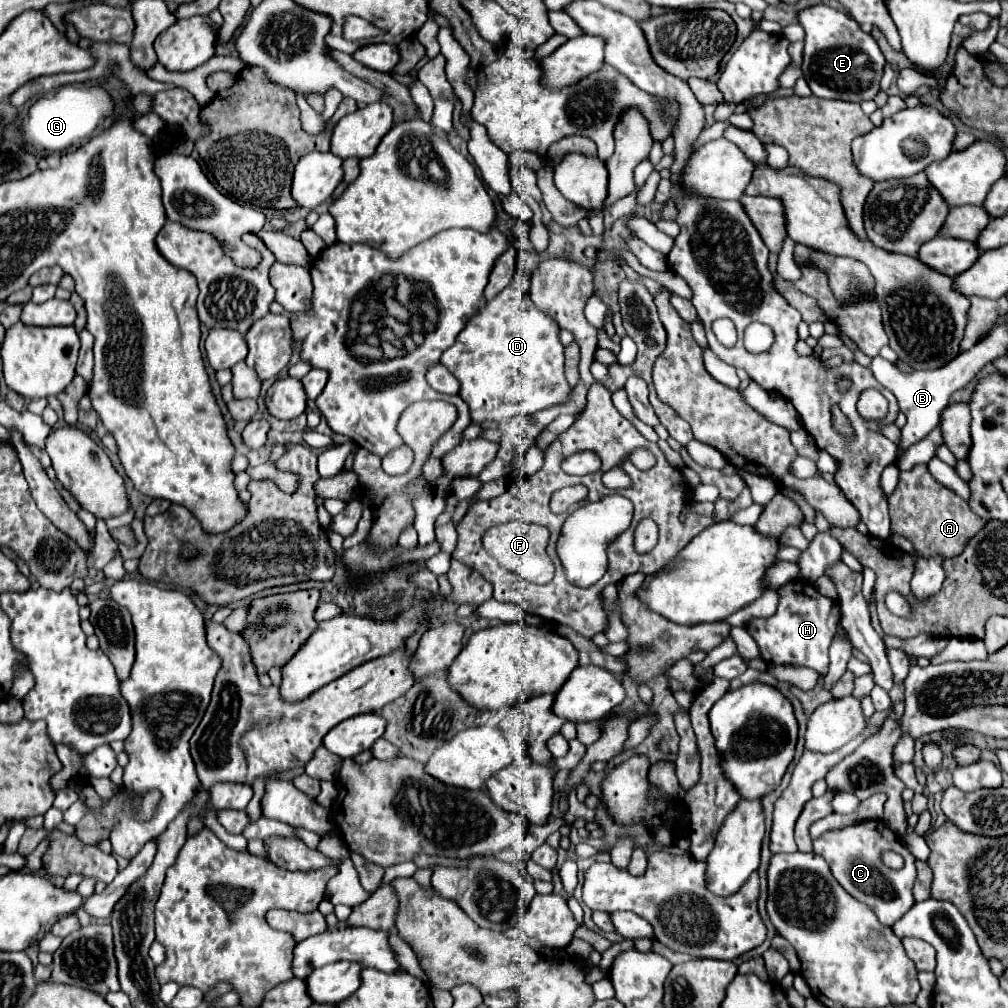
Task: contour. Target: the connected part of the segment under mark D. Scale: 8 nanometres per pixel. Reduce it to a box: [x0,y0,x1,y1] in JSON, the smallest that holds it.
[440,286,570,422]

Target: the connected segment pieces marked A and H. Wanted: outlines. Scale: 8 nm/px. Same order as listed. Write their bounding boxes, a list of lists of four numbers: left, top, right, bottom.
[[888,464,986,558],[746,580,840,676]]

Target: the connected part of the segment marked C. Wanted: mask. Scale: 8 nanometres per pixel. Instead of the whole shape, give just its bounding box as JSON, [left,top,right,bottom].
[814,820,916,926]

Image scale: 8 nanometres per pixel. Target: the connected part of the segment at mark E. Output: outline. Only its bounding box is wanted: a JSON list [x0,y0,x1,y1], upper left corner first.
[798,4,886,102]

